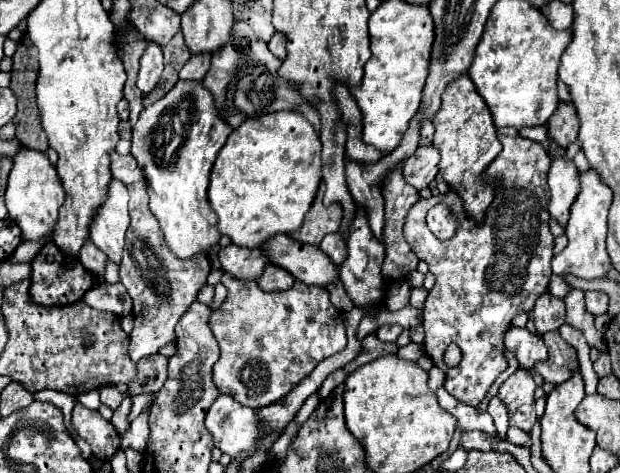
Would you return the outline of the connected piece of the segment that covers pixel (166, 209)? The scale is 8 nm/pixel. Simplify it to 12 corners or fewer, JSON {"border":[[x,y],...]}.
{"border":[[201,82],[141,112],[131,154],[167,246],[219,242],[209,172],[233,128]]}

